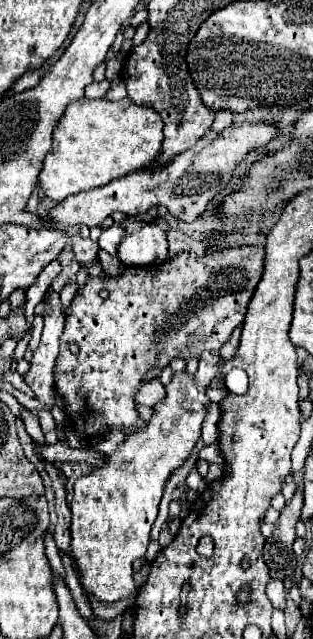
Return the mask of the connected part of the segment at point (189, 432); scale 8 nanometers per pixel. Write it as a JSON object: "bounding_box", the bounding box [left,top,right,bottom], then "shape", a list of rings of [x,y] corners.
{"bounding_box":[71,352,219,602],"shape":[[[201,352],[199,354],[199,368],[191,376],[187,370],[175,372],[171,382],[165,386],[165,398],[153,406],[151,420],[145,422],[143,428],[125,436],[125,440],[117,446],[115,452],[105,454],[105,464],[95,466],[91,474],[77,478],[73,486],[73,500],[71,500],[71,552],[77,558],[77,566],[81,570],[81,586],[85,592],[93,594],[103,602],[117,602],[123,598],[133,596],[137,586],[133,582],[133,564],[137,559],[145,558],[149,532],[157,518],[159,502],[165,490],[165,480],[189,458],[191,450],[195,448],[197,440],[201,438],[201,424],[207,414],[209,398],[207,388],[211,380],[219,374],[219,360],[217,352]]]}

